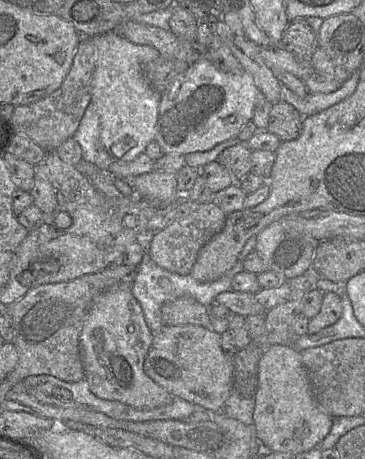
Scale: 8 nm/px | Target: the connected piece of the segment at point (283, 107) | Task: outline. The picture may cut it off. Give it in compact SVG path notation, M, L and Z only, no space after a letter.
M282 99L272 105L269 113L267 131L277 135L281 141L294 140L301 134L303 118L292 105Z

